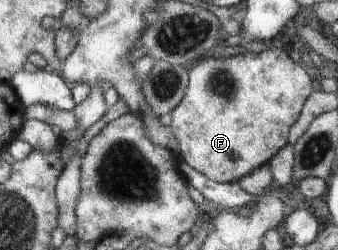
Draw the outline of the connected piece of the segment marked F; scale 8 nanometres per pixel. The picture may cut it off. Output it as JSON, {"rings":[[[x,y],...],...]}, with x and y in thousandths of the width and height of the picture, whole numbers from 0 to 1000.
{"rings":[[[799,180],[796,192],[781,196],[781,204],[760,204],[757,192],[749,192],[734,212],[710,212],[707,220],[692,220],[663,240],[636,236],[615,220],[604,236],[565,260],[556,272],[556,292],[559,324],[547,380],[538,388],[533,416],[509,444],[509,492],[503,492],[500,508],[527,564],[527,624],[533,640],[550,652],[565,676],[604,700],[612,716],[657,736],[704,728],[716,708],[751,688],[751,676],[793,656],[817,624],[817,612],[852,576],[849,544],[855,540],[855,520],[882,480],[896,424],[905,416],[911,388],[926,372],[929,348],[935,344],[935,312],[914,280],[888,256],[870,252],[855,212],[808,180]]]}

